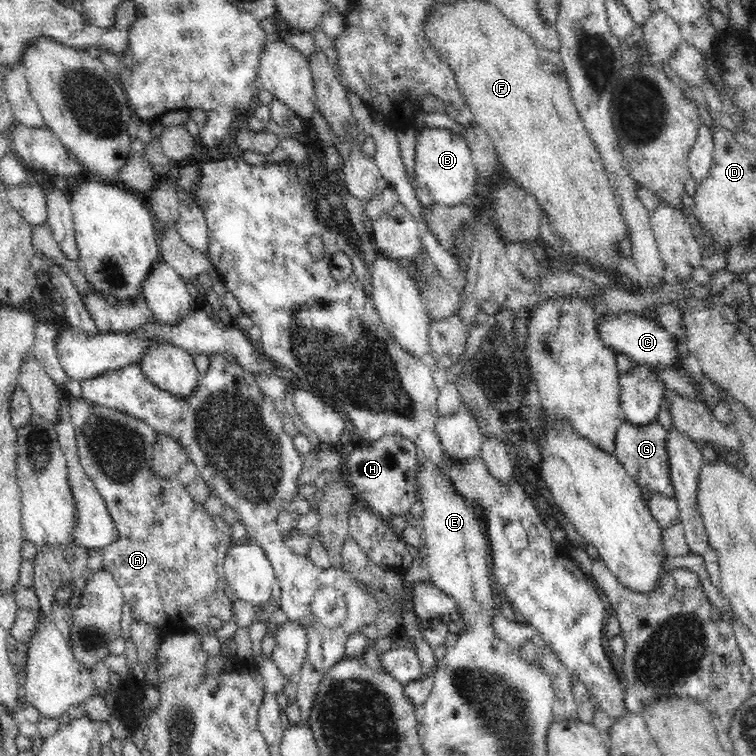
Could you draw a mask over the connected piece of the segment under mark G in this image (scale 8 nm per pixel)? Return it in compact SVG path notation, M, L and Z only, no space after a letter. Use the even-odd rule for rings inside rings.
M624 422L617 430L615 458L642 487L647 487L652 493L660 492L674 499L675 488L671 477L672 464L671 455L667 449L668 441L669 431L658 422L649 424L646 428L636 428Z

